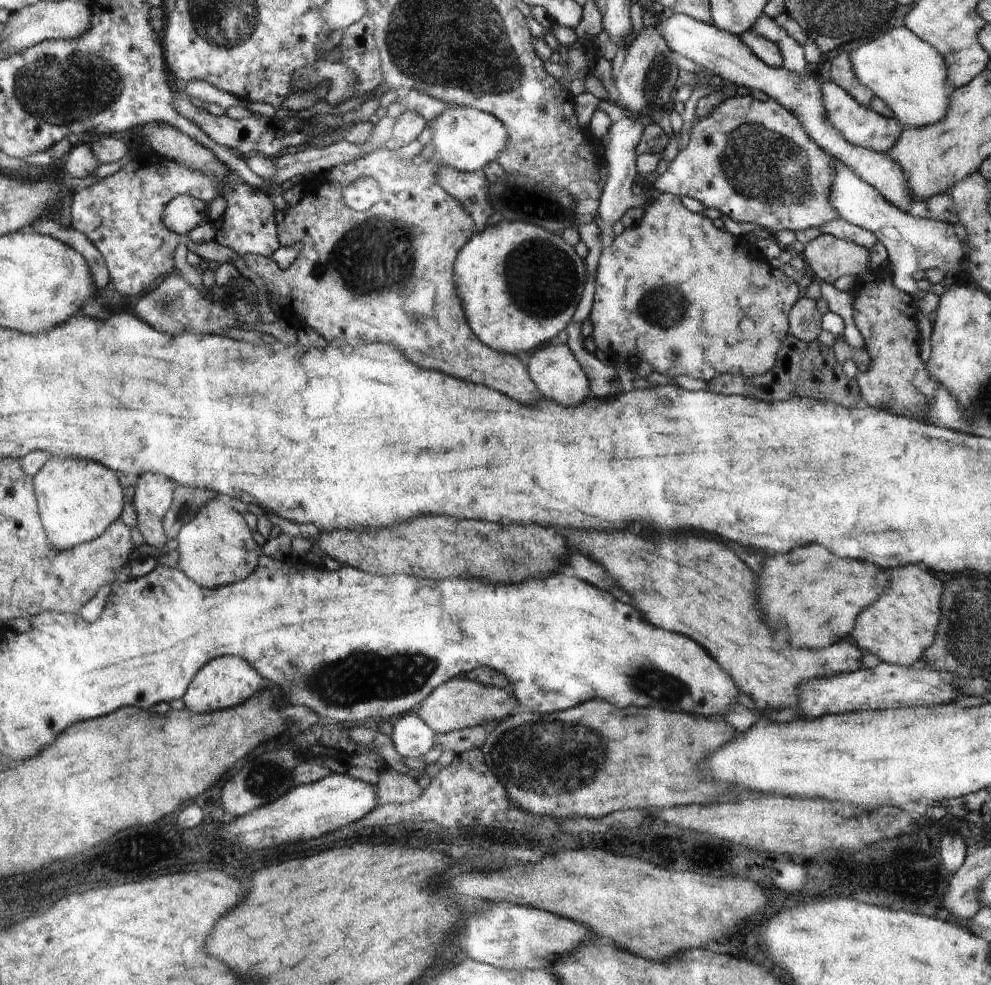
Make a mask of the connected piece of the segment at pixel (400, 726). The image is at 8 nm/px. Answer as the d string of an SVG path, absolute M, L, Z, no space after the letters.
M417 715L393 720L392 741L403 758L420 758L436 746L436 733Z

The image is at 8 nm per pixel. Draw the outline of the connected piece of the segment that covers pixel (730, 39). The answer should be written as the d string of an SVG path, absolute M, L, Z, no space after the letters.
M674 13L668 18L658 18L660 22L655 28L663 34L664 41L674 50L677 55L686 57L697 66L703 67L710 73L719 76L727 84L735 84L738 88L745 88L747 91L756 90L766 93L768 97L774 98L783 105L789 112L799 118L799 122L810 134L810 138L818 148L826 150L830 156L846 164L856 172L868 185L874 186L886 198L888 202L902 209L904 213L910 213L912 217L922 219L937 219L946 223L958 222L956 204L950 193L940 194L932 199L920 201L912 196L908 186L906 172L899 168L886 153L873 152L871 149L861 148L859 145L852 145L842 133L838 132L835 126L827 120L826 106L823 104L822 88L813 76L806 74L798 77L787 69L771 68L760 61L742 41L739 36L723 32L714 25L705 24L693 20L690 16L681 13Z

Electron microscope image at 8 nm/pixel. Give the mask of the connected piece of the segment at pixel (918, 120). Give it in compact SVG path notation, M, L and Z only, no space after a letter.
M907 27L894 28L872 42L848 52L855 76L894 114L902 127L926 127L938 123L950 108L954 87L948 82L946 62L938 50Z

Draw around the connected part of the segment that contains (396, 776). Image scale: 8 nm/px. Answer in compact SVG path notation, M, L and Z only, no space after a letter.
M389 767L380 771L378 785L374 788L381 804L414 803L424 792L416 780Z

